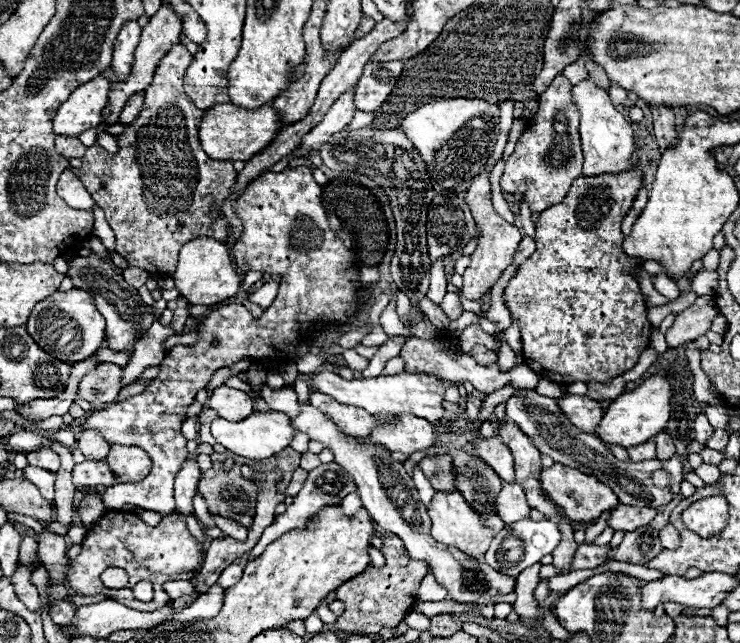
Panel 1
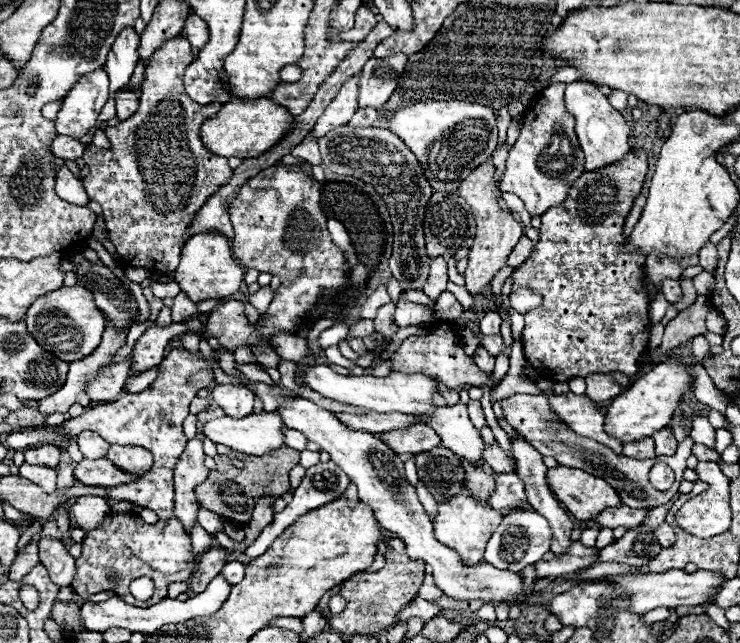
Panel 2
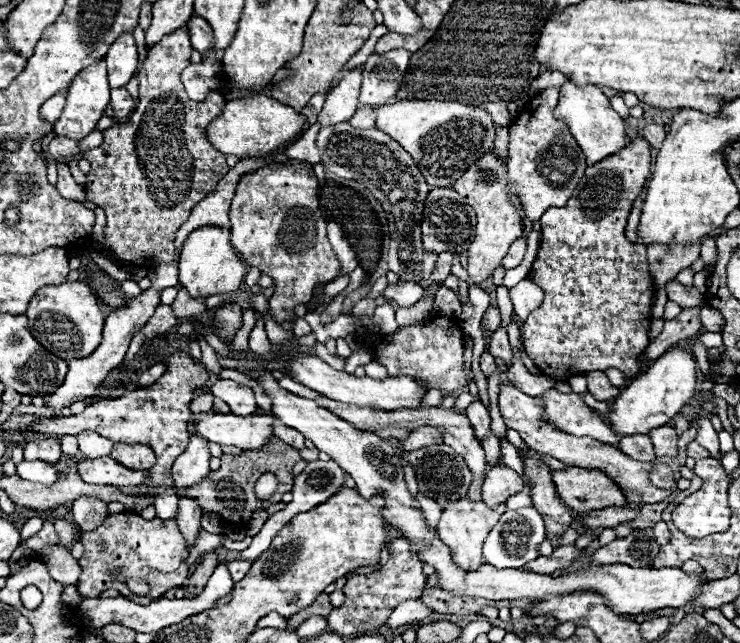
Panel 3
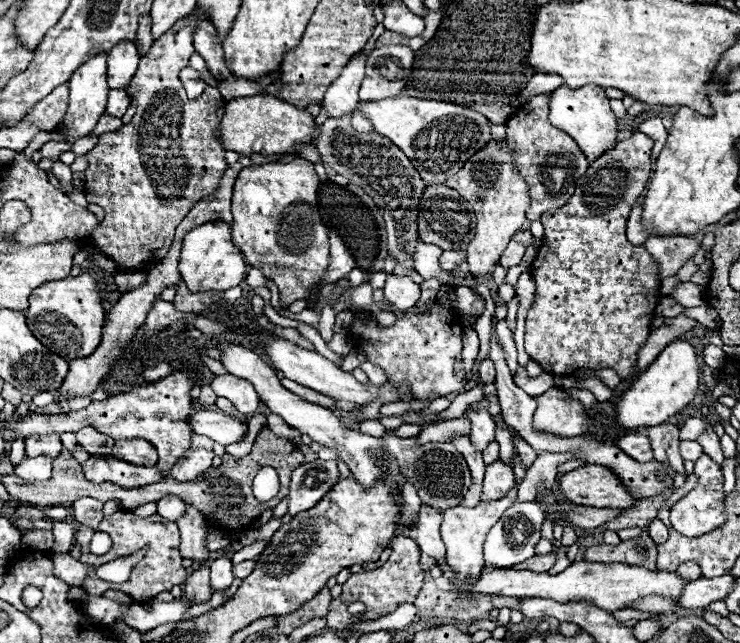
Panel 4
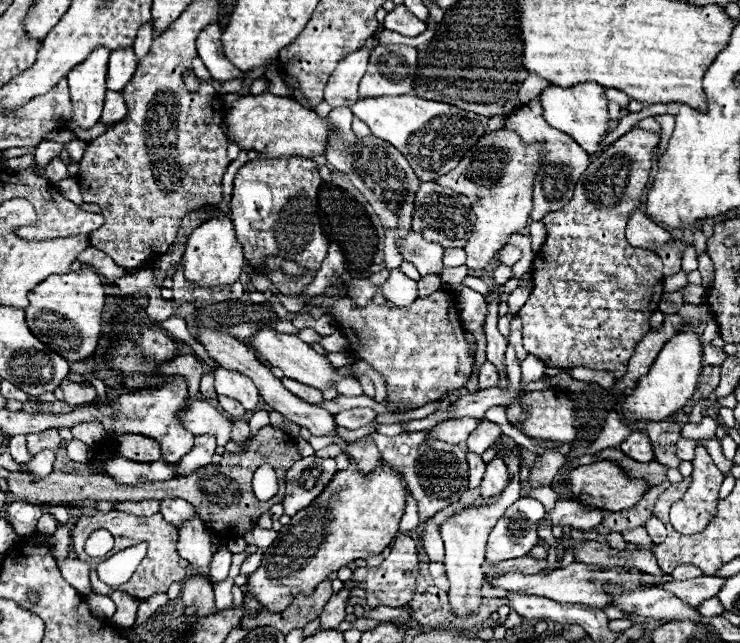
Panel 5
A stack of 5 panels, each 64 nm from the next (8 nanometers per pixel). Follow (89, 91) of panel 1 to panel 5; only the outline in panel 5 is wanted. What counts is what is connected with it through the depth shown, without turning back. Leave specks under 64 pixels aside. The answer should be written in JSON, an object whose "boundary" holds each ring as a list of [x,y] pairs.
{"boundary":[[[96,48],[82,64],[74,66],[68,74],[70,98],[72,98],[72,118],[68,130],[88,130],[92,128],[102,112],[104,94],[106,94],[106,66],[108,66],[108,48]]]}

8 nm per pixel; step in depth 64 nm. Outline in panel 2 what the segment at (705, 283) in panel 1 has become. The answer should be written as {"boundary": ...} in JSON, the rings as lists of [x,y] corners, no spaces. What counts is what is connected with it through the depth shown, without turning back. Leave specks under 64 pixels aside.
{"boundary":[[[702,272],[702,274],[698,274],[692,282],[694,282],[694,288],[698,290],[698,294],[708,296],[710,290],[714,288],[714,274],[712,274],[712,272]]]}

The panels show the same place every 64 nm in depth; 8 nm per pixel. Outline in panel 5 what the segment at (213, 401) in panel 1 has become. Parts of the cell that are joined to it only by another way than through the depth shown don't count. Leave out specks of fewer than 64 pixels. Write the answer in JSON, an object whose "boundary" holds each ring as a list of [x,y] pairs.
{"boundary":[[[218,368],[214,372],[214,388],[218,396],[228,396],[238,400],[246,410],[256,412],[256,406],[260,402],[258,390],[254,382],[248,376],[242,376],[238,372],[230,372],[224,368]]]}

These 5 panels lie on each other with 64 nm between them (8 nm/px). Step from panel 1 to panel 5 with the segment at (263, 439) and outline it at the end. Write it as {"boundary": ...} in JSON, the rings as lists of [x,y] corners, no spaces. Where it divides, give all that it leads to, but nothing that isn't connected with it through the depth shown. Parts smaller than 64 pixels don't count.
{"boundary":[[[190,400],[190,406],[180,412],[180,422],[194,436],[214,434],[220,446],[226,446],[232,438],[232,420],[218,412],[208,400]]]}

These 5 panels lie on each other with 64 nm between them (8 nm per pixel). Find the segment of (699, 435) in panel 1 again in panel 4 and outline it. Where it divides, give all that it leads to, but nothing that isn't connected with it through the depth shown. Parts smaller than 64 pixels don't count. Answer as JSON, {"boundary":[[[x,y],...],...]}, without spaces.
{"boundary":[[[708,424],[706,430],[698,436],[698,444],[702,444],[704,452],[706,452],[714,462],[718,462],[718,464],[724,462],[724,454],[722,454],[722,450],[720,450],[720,438],[716,436],[716,432],[712,430],[710,424]]]}

